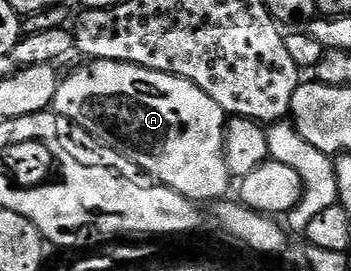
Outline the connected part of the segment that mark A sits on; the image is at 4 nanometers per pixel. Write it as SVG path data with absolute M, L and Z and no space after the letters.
M99 59L84 65L86 67L71 72L66 79L64 76L57 84L52 110L62 120L70 119L91 138L106 143L111 150L126 155L135 166L142 167L153 178L150 180L156 181L160 186L175 189L183 197L194 201L221 201L228 196L225 194L229 191L231 176L225 160L227 116L222 107L215 105L215 101L211 101L211 97L203 93L203 89L177 75L159 73L130 63Z

